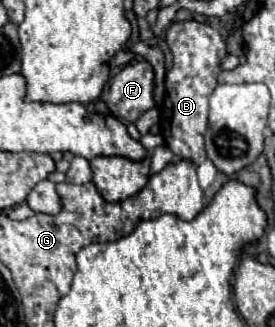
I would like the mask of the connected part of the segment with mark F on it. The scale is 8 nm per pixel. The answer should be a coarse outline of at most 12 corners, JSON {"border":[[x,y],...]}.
{"border":[[148,61],[122,67],[110,81],[108,109],[134,123],[154,107]]}

